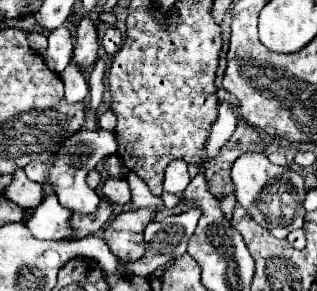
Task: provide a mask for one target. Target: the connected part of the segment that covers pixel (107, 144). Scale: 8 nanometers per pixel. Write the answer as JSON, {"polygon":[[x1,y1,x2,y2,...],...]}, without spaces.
{"polygon":[[79,130,77,134,73,134,65,144,63,150,59,150,59,158,55,162,29,162,25,166,25,174,27,178,33,182,45,182,49,186,53,186,51,190,59,196,61,206,69,208,73,214,93,214,99,206,99,196,95,190,91,190,85,182,85,176,89,170,93,170,97,166,99,160,103,160,105,156,111,156,117,152,117,142,115,142,115,134,107,132,107,130]]}

